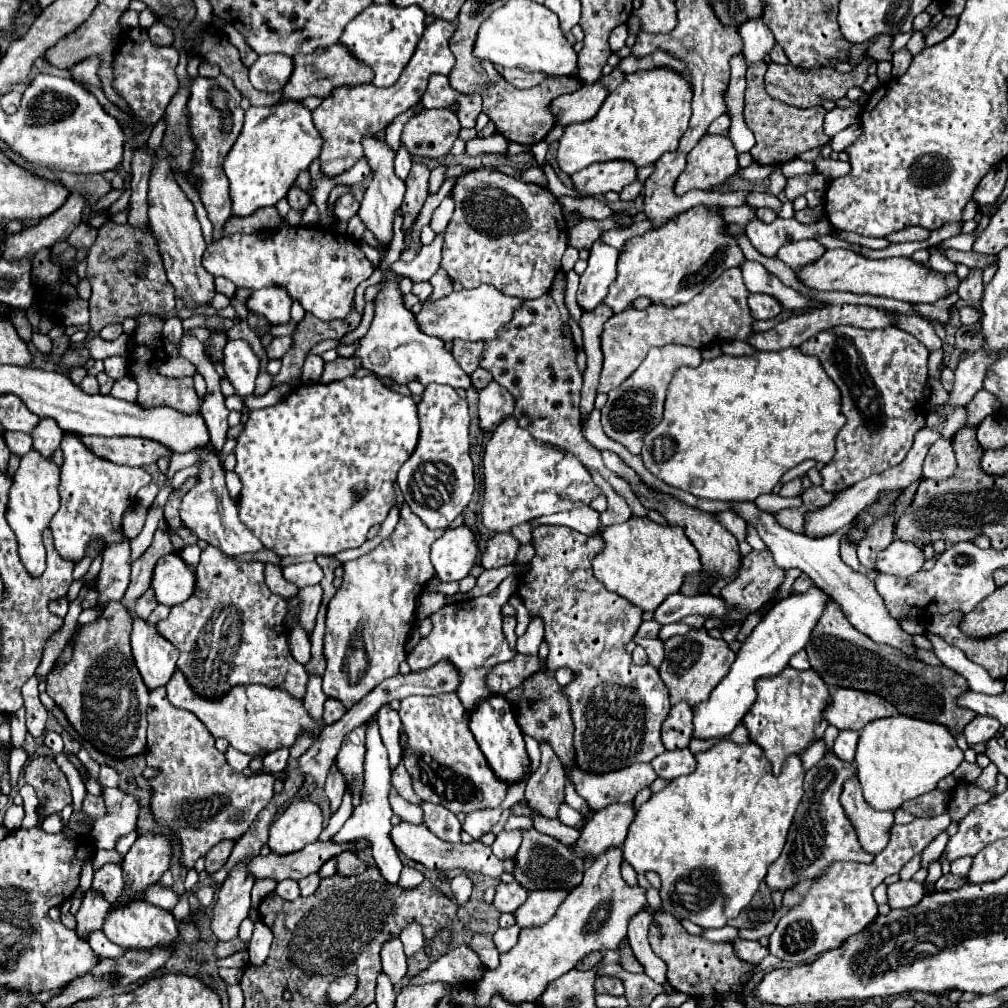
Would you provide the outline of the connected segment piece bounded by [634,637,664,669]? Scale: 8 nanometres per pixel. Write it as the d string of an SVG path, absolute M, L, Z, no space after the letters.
M636 637L634 643L646 649L646 653L648 653L648 663L652 663L652 665L658 669L660 663L662 663L662 659L664 659L662 641L660 641L660 639L640 639L640 637Z

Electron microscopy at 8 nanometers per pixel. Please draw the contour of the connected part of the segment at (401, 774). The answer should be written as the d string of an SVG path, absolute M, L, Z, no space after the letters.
M400 763L398 767L396 767L396 771L392 773L392 785L400 791L400 795L404 797L404 799L408 799L410 803L422 803L422 799L418 799L416 795L414 795L414 791L412 791L412 779L410 779L410 775L408 775L408 771L404 769L404 763Z

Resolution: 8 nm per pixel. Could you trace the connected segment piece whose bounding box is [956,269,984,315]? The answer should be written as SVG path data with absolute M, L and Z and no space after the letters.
M970 269L970 275L960 283L956 293L960 295L962 301L968 301L968 307L974 307L982 315L982 307L980 307L982 291L984 291L982 269Z

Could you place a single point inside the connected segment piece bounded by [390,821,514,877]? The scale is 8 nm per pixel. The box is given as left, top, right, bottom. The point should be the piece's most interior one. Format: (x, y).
(418, 844)

